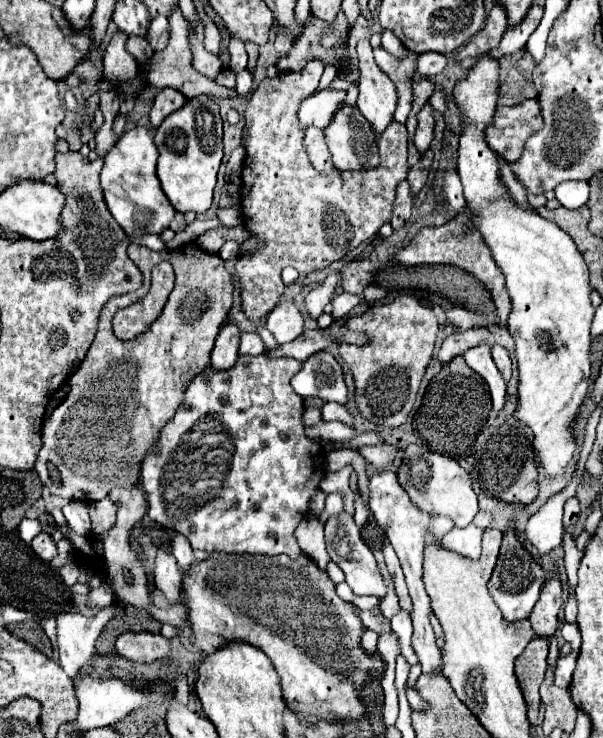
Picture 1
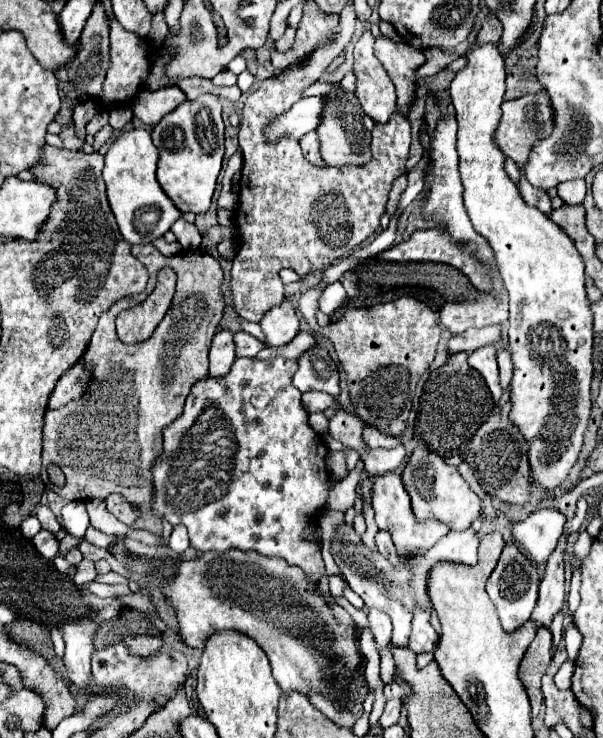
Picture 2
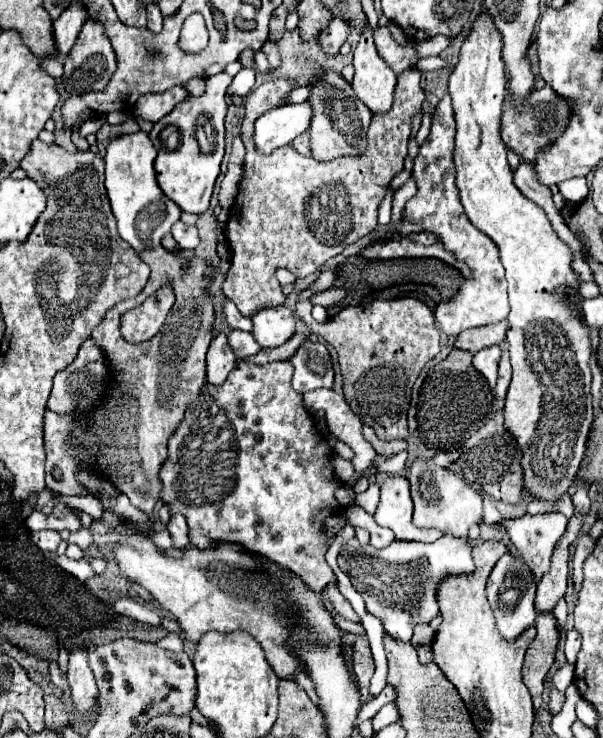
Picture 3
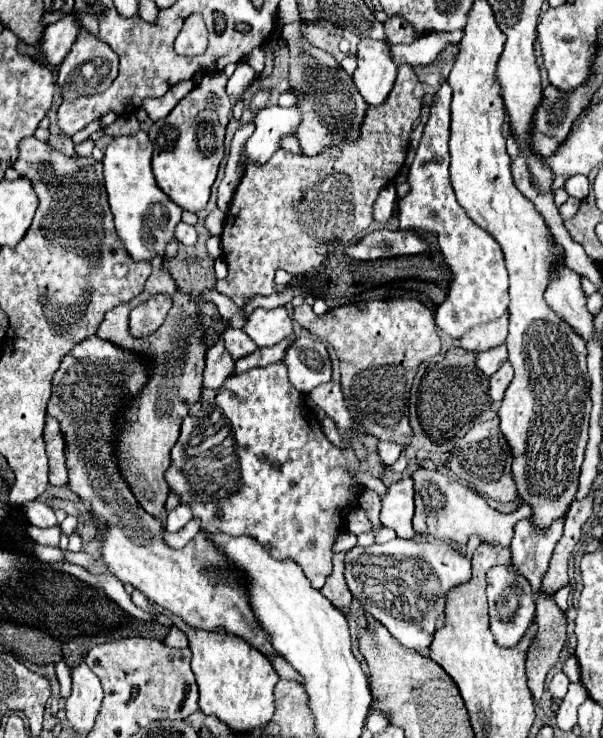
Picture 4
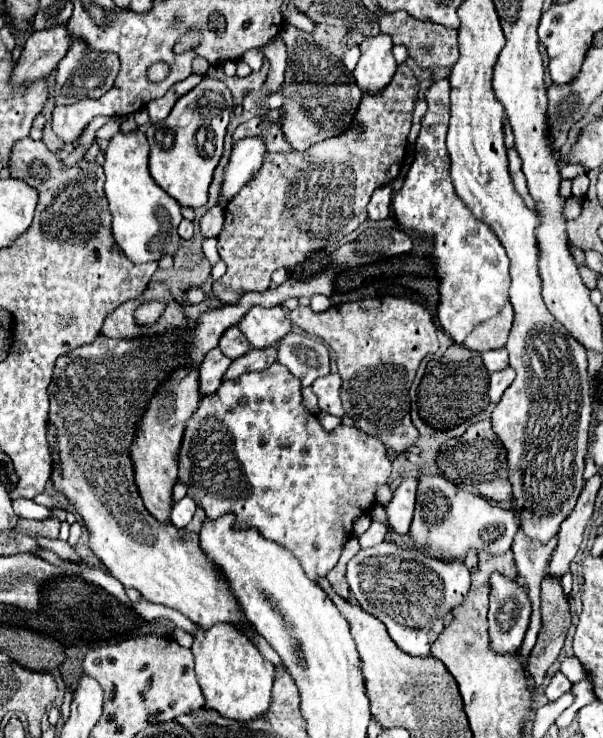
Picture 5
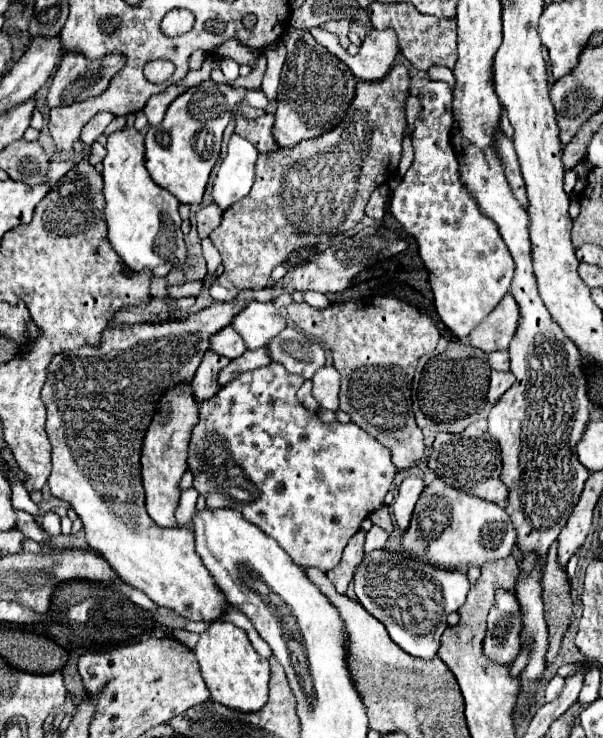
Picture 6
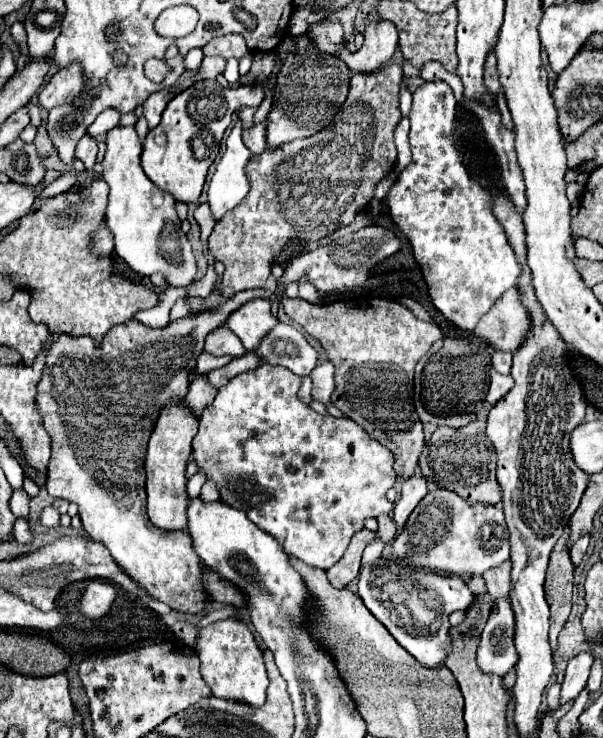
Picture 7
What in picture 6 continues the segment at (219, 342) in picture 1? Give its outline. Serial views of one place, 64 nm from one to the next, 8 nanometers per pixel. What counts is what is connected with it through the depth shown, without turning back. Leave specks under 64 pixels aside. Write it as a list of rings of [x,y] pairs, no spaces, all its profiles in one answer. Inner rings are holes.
[[[208,350],[202,358],[200,368],[196,370],[196,376],[192,380],[192,390],[198,402],[204,402],[212,398],[218,392],[218,374],[224,366],[228,366],[228,358],[218,356],[214,350]]]

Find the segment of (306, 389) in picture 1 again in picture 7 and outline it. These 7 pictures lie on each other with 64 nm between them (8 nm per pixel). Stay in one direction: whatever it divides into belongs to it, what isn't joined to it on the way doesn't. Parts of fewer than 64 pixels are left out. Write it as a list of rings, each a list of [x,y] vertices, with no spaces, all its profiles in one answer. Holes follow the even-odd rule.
[[[278,324],[254,352],[262,356],[264,362],[284,366],[298,376],[308,376],[318,364],[318,350],[290,324]]]

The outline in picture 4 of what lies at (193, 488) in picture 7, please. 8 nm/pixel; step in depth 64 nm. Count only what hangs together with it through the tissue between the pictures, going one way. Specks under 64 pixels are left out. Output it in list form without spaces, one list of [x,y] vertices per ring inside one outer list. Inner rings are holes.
[[[180,504],[180,506],[176,506],[168,514],[168,518],[166,518],[166,530],[168,532],[178,532],[178,530],[182,530],[188,524],[188,520],[190,520],[190,508]]]

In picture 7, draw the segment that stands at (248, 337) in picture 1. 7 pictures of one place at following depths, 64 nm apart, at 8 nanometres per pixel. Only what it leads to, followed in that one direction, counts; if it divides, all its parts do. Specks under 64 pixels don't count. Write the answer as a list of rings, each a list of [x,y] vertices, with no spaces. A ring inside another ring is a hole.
[[[220,326],[220,328],[216,328],[214,332],[208,334],[204,350],[214,354],[214,356],[226,356],[228,354],[228,356],[234,356],[234,358],[242,356],[246,352],[240,338],[232,330],[228,330],[226,326]]]

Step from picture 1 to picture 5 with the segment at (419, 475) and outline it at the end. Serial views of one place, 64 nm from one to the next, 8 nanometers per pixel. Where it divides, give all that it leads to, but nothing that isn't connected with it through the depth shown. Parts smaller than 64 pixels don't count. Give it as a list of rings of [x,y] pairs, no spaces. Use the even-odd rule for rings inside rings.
[[[418,476],[416,512],[410,538],[416,548],[424,548],[424,552],[432,552],[432,556],[440,556],[440,560],[464,560],[470,548],[476,552],[488,550],[492,554],[506,552],[512,546],[512,536],[516,534],[518,522],[518,512],[494,506],[486,498],[450,484],[444,476]]]

